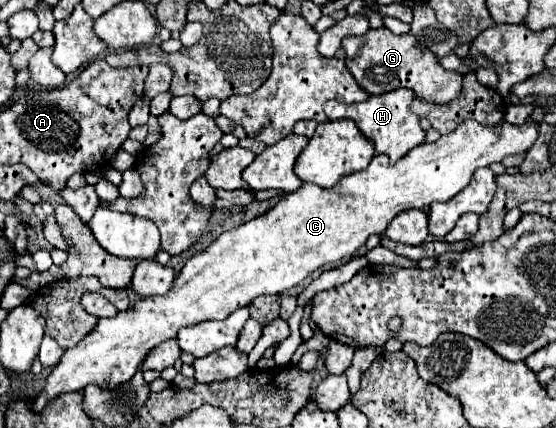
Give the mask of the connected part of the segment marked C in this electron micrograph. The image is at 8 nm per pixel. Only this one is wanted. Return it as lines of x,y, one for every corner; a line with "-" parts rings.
465,120
447,136
441,136
433,144
421,144
413,148
403,160
389,164
387,156
375,154
371,164
365,170
353,172
349,176
343,176
341,182
337,182
333,188
325,190
315,184
303,182
299,190
283,196
277,206
273,206
267,214
257,216
233,230
223,232
207,250
197,252
191,256
183,270
177,274
175,284
165,296
149,296
137,302
127,312
119,312
113,318
101,318
97,328
87,334
75,348
69,348
61,362
53,368
51,376
45,382
45,388
39,392
39,396
33,402
33,408
39,412
45,408
47,398
53,400
61,392
77,392
83,390
87,384
97,384
101,388
115,388
123,382
127,382
143,364
145,356
151,348
157,344
171,340
177,336
179,328
199,324
203,320
223,320
229,314
233,314
237,308
247,306
253,302
253,298
263,294
281,294
295,284
301,284
309,274
315,270
335,264
339,260
347,260
353,256
357,248
365,244
365,240
373,234
383,234
387,224
405,210
413,208
425,208
431,202
447,202
455,194
459,194
473,178
473,172
481,166
489,166
493,162
501,162
509,154
523,154
527,152
537,138
537,124
529,120
523,126
515,126
509,122
503,122
499,126
483,126
475,120

